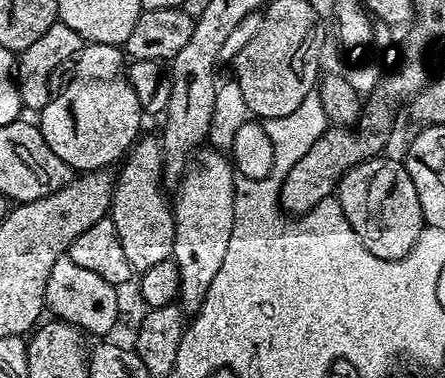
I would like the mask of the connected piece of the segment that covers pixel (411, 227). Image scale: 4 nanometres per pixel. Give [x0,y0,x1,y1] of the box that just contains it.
[334,157,426,262]

